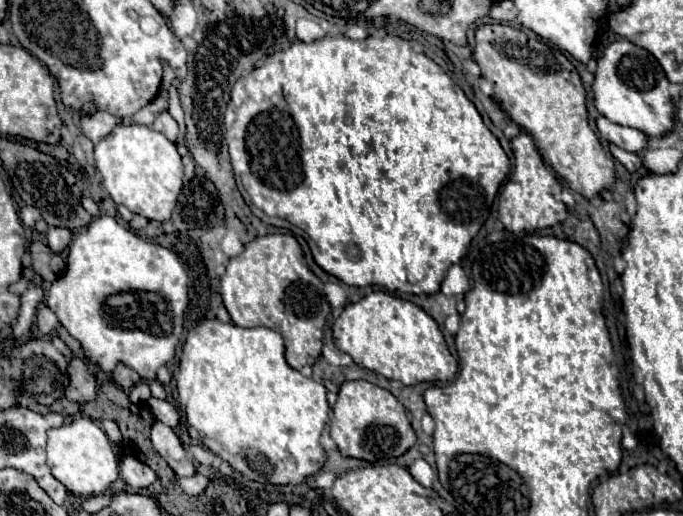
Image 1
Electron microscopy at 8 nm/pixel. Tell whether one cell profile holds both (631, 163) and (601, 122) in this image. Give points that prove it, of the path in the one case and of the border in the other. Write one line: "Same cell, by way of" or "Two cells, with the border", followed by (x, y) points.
Two cells, with the border (606, 143), (614, 143), (614, 145), (617, 145), (618, 147), (621, 147), (622, 149), (629, 151), (630, 153), (638, 154)

